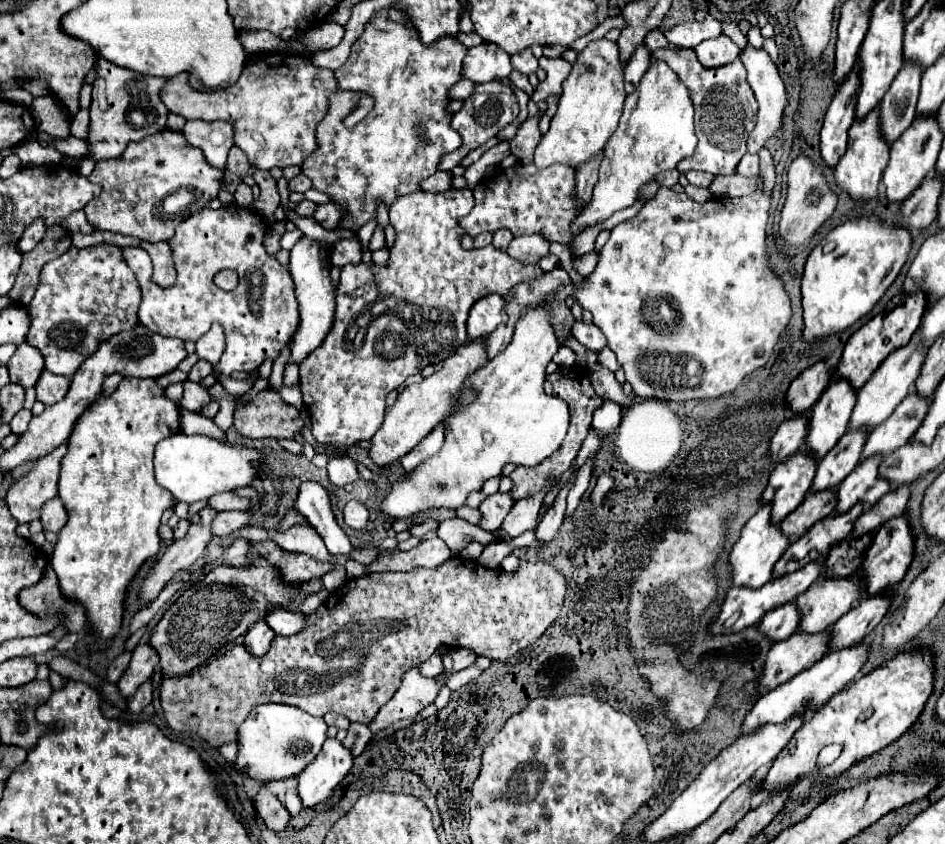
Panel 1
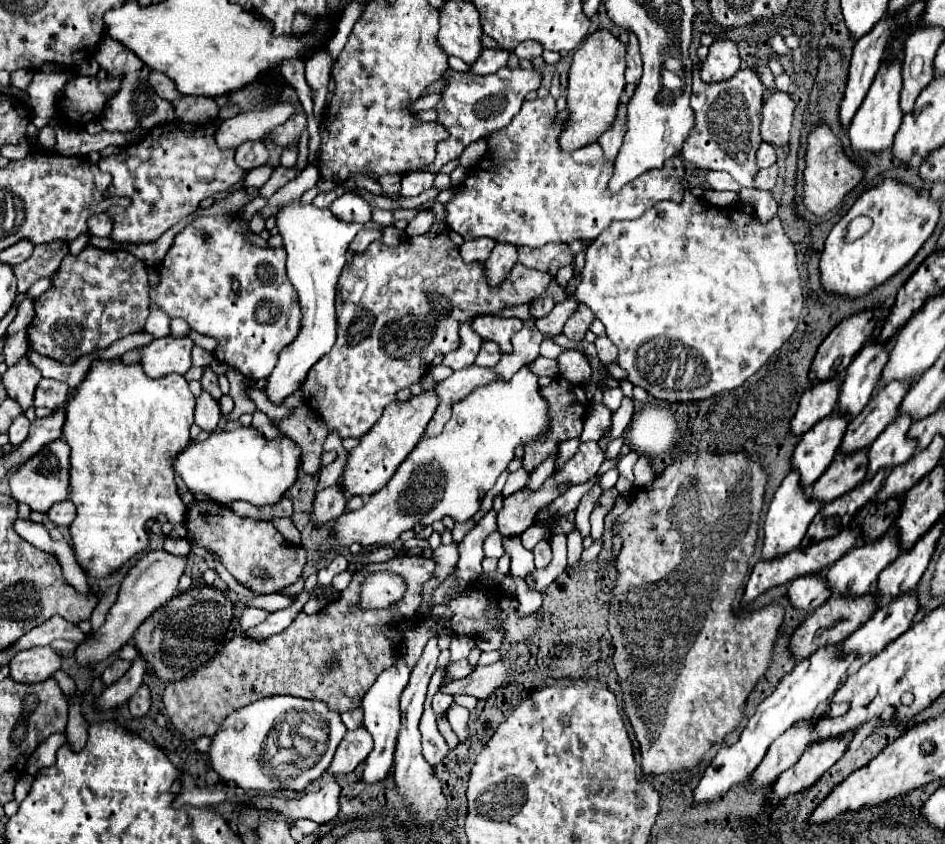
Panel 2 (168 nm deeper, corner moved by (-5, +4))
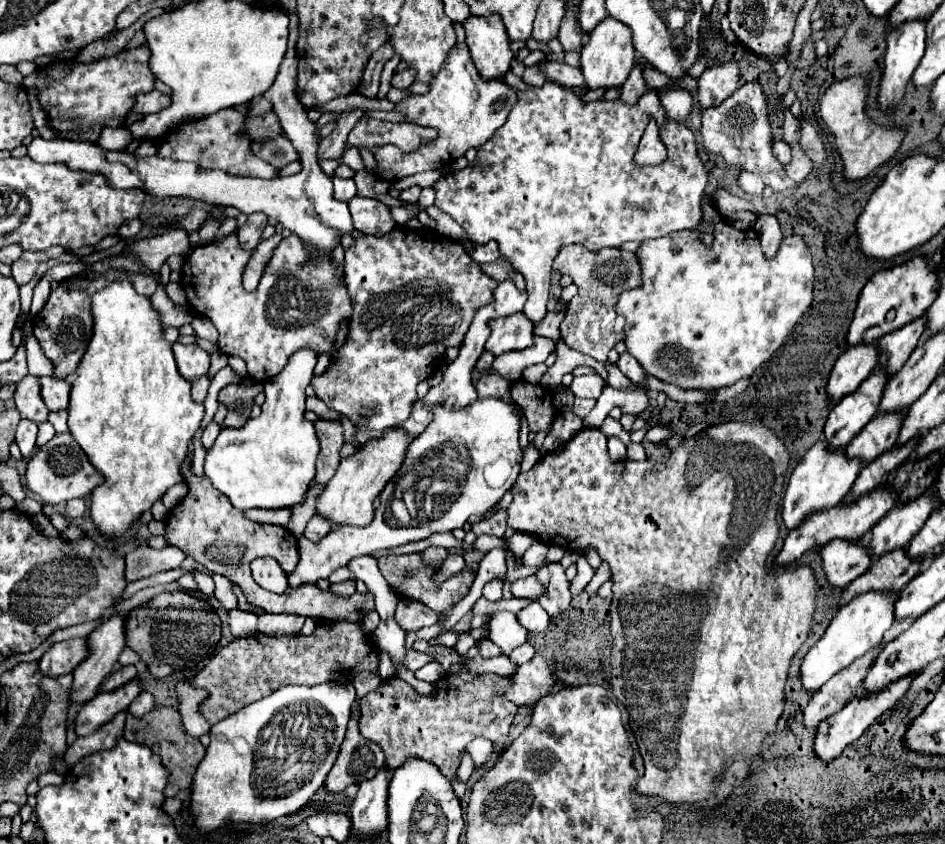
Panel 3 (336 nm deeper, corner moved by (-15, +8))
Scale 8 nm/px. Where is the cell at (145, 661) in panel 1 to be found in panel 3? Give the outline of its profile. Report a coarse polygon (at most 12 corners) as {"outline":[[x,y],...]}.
{"outline":[[134,679],[98,693],[78,713],[76,733],[90,735],[126,711],[140,691]]}

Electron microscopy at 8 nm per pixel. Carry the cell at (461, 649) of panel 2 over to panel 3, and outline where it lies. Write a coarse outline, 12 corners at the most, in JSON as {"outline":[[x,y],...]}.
{"outline":[[431,662],[415,672],[416,678],[436,682],[444,677],[438,662]]}

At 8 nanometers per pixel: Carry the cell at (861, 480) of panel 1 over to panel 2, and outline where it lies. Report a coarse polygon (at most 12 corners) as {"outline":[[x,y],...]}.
{"outline":[[898,417],[870,445],[866,479],[914,455],[910,417]]}

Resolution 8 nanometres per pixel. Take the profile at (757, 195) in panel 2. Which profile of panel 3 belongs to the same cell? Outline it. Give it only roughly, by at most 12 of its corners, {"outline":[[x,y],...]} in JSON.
{"outline":[[760,215],[754,229],[764,253],[776,253],[782,231],[774,215]]}

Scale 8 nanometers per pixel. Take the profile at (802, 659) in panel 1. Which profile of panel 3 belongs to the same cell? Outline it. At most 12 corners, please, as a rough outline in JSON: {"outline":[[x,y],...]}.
{"outline":[[906,549],[874,561],[842,591],[838,609],[868,591],[900,593],[920,571]]}

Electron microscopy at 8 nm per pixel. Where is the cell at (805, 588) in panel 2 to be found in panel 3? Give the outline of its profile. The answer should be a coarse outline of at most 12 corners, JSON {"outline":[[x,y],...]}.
{"outline":[[824,545],[830,587],[846,587],[872,563],[866,547]]}

